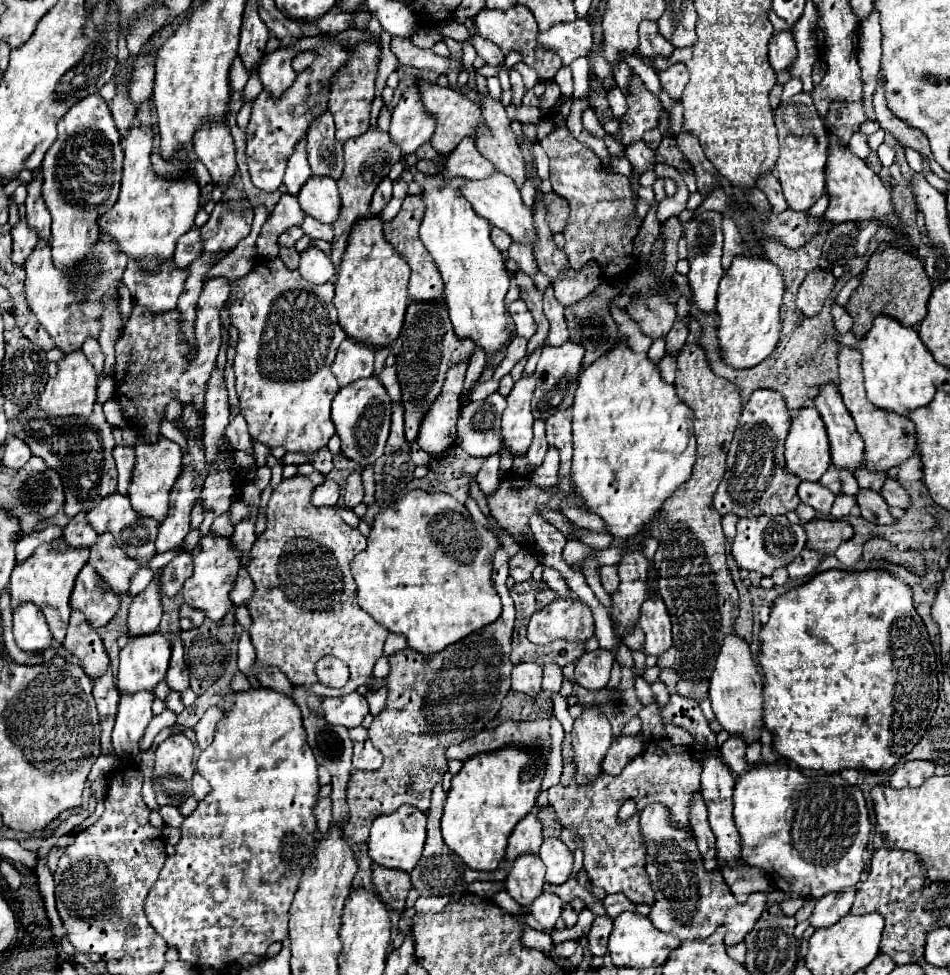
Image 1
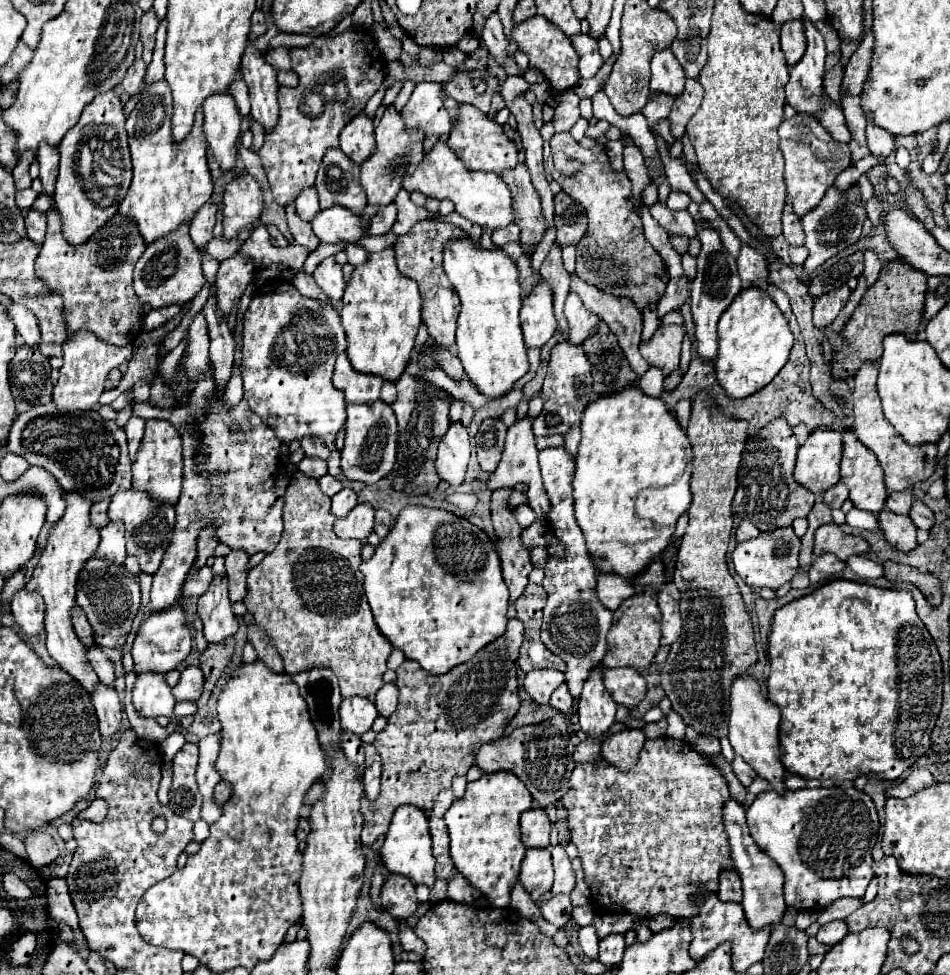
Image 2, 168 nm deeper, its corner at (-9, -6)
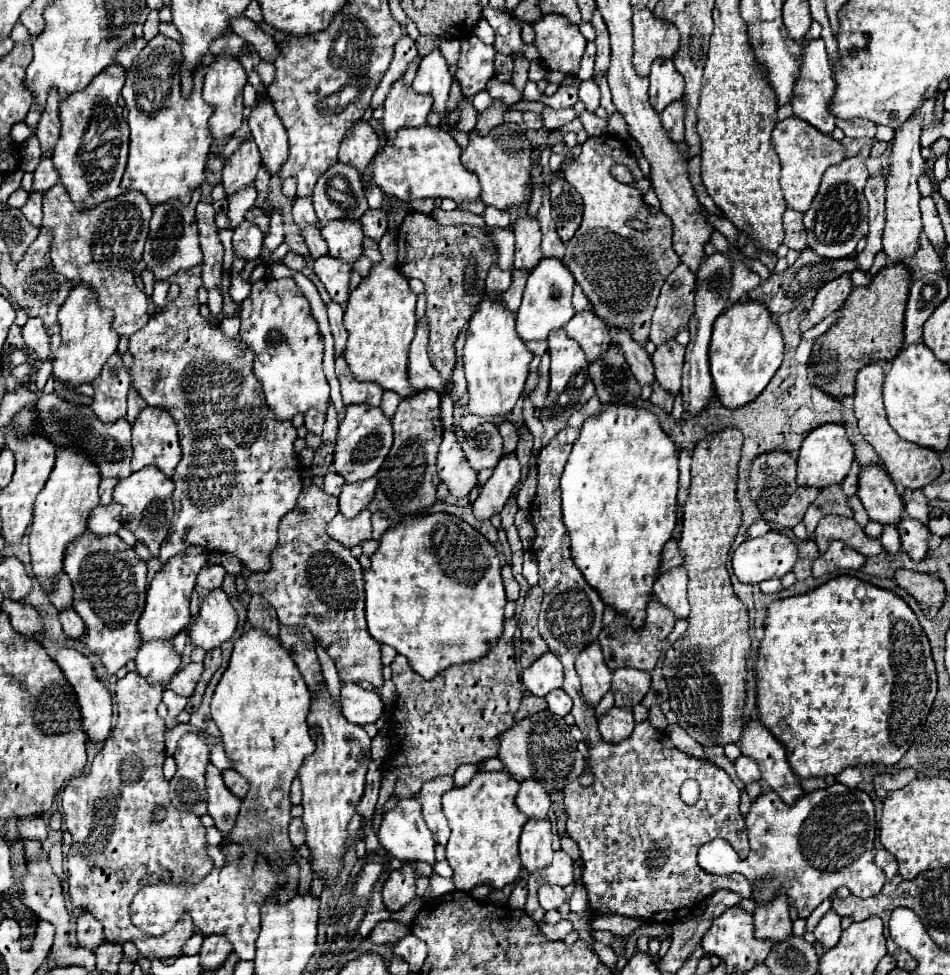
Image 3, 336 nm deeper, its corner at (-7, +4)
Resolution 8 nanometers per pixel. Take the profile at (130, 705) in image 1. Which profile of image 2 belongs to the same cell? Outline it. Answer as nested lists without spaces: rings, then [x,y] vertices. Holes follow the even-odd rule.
[[[155,674],[137,676],[133,686],[133,706],[139,716],[143,718],[159,718],[159,716],[173,716],[175,696],[163,678],[155,678]]]

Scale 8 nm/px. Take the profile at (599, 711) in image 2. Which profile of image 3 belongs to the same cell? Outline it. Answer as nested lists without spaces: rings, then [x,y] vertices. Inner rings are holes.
[[[591,642],[575,660],[575,670],[581,678],[583,696],[591,706],[597,706],[603,694],[611,688],[611,670],[607,668],[599,642]]]

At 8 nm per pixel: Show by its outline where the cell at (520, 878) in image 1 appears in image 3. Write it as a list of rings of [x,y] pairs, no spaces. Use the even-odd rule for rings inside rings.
[[[527,818],[521,832],[521,842],[519,842],[521,862],[527,872],[535,872],[549,866],[549,860],[553,858],[551,836],[553,832],[551,832],[549,820]]]

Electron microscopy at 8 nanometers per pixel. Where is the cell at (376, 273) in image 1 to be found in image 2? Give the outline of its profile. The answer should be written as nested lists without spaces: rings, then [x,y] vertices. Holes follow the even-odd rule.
[[[385,248],[377,254],[369,254],[367,262],[361,266],[355,266],[351,280],[347,282],[345,296],[343,296],[343,308],[341,308],[341,320],[347,334],[347,356],[351,360],[351,366],[365,374],[377,374],[385,380],[397,380],[411,356],[411,350],[415,346],[415,336],[421,326],[421,296],[415,280],[403,276],[395,264],[395,254],[391,248]]]

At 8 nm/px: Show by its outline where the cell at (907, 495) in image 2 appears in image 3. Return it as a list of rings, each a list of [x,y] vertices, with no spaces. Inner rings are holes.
[[[905,490],[903,494],[903,500],[905,500],[905,512],[907,516],[927,524],[929,522],[929,514],[931,514],[931,506],[929,506],[929,500],[925,498],[925,494],[921,490]]]

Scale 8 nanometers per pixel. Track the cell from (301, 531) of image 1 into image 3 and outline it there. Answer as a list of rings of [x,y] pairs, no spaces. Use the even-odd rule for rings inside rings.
[[[313,484],[303,490],[295,510],[279,524],[279,544],[271,554],[273,568],[269,572],[253,572],[247,580],[247,592],[269,600],[281,624],[307,626],[335,660],[341,682],[367,680],[373,684],[373,690],[379,690],[383,686],[381,644],[367,634],[361,566],[351,556],[351,550],[341,548],[325,532],[325,526],[337,512],[335,496]]]

